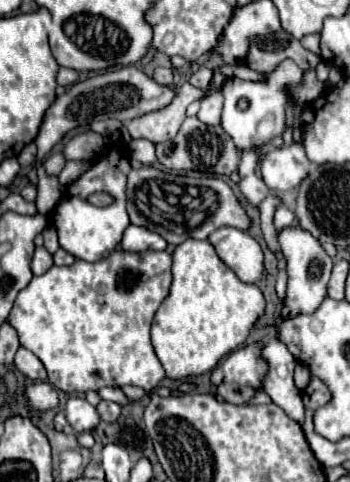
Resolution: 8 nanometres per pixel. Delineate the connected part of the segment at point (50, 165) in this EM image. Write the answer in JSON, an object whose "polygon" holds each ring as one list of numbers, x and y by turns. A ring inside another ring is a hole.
{"polygon":[[57,152,57,154,51,154,47,160,45,160,45,164,43,164,43,168,47,170,47,174,51,174,51,176,57,176,61,170,63,170,63,166,65,166,65,156,61,154,61,152]]}

